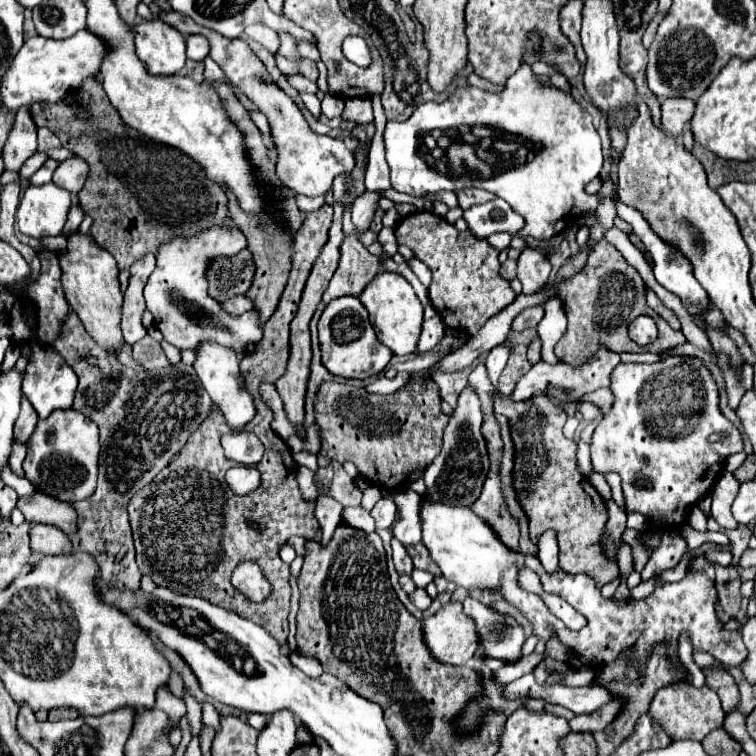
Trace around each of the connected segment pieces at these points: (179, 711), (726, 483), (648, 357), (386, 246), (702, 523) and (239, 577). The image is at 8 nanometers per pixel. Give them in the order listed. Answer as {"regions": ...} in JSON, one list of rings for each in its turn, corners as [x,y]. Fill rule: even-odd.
{"regions":[[[[163,686],[159,692],[157,692],[157,702],[155,702],[155,708],[157,710],[163,710],[173,724],[179,724],[181,716],[185,714],[185,702],[179,700],[177,696],[173,696],[167,686]]],[[[721,472],[721,476],[717,478],[713,490],[711,490],[711,498],[713,498],[713,506],[711,506],[711,516],[719,522],[719,526],[733,530],[737,528],[737,522],[731,514],[731,504],[737,496],[739,490],[739,482],[735,482],[735,476],[731,472]]],[[[621,354],[621,362],[657,362],[659,356],[657,354]]],[[[383,228],[379,232],[379,242],[383,246],[383,256],[379,258],[379,262],[383,266],[383,262],[387,262],[387,258],[391,258],[395,254],[395,250],[397,250],[397,240],[393,236],[393,228]]],[[[693,506],[693,508],[691,508],[689,518],[687,518],[687,524],[689,524],[691,528],[699,530],[699,532],[707,532],[707,516],[705,516],[705,514],[701,514],[701,516],[699,516],[697,506]]],[[[255,562],[239,564],[231,576],[231,584],[239,592],[243,592],[245,598],[249,598],[251,602],[263,602],[271,594],[271,584],[267,582],[259,564]]]]}

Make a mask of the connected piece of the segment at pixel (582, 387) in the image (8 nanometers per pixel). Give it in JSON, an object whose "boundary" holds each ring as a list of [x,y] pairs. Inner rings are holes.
{"boundary":[[[599,350],[593,358],[589,358],[581,368],[571,368],[565,362],[559,362],[555,366],[539,362],[535,364],[525,376],[519,378],[519,382],[515,384],[513,392],[511,392],[511,400],[519,402],[519,400],[527,400],[535,394],[547,394],[551,398],[563,400],[563,402],[579,402],[579,398],[587,392],[593,392],[597,388],[609,386],[609,374],[613,372],[613,368],[619,364],[619,356],[615,352],[607,352],[607,350]]]}

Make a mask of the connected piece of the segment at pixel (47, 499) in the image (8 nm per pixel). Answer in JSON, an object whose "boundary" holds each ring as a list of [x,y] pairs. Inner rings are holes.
{"boundary":[[[43,492],[31,494],[31,498],[19,498],[17,508],[23,512],[27,522],[41,522],[41,524],[53,524],[67,534],[75,532],[77,514],[67,502],[59,502]]]}

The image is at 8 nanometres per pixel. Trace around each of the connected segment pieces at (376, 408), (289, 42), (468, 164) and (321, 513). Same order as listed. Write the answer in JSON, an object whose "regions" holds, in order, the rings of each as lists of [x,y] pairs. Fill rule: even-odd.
{"regions":[[[[425,372],[413,374],[411,380],[397,392],[389,396],[369,394],[365,388],[341,384],[341,382],[323,382],[319,386],[315,398],[315,424],[319,426],[321,434],[321,452],[319,452],[319,466],[329,466],[335,462],[351,460],[361,476],[377,486],[383,492],[397,490],[417,468],[425,468],[441,450],[441,436],[447,426],[449,418],[441,412],[441,394],[439,386],[427,378]]],[[[279,32],[279,38],[281,38],[281,46],[279,46],[279,54],[285,56],[287,60],[293,60],[293,62],[299,62],[303,56],[297,52],[297,42],[291,34],[287,32]]],[[[521,66],[521,68],[519,68],[519,70],[517,70],[517,72],[515,72],[509,80],[507,80],[507,84],[505,84],[505,88],[503,88],[501,92],[487,92],[487,90],[481,90],[481,88],[477,88],[477,86],[463,86],[463,88],[457,88],[453,94],[449,94],[449,96],[447,96],[447,100],[443,100],[443,102],[425,102],[425,104],[417,106],[417,108],[415,108],[415,112],[413,112],[413,116],[411,116],[407,122],[387,122],[387,128],[385,128],[385,160],[387,160],[389,170],[391,170],[391,184],[393,184],[393,188],[395,188],[397,192],[405,192],[405,194],[413,194],[413,196],[427,196],[427,194],[435,194],[435,192],[441,192],[441,190],[461,190],[461,188],[483,188],[483,190],[489,190],[489,192],[497,194],[499,198],[503,198],[507,204],[511,204],[511,208],[513,208],[517,214],[521,214],[521,216],[525,218],[525,228],[519,232],[519,236],[533,236],[533,238],[537,238],[537,240],[547,240],[547,238],[551,238],[551,236],[555,236],[555,234],[563,232],[563,230],[565,230],[565,228],[569,228],[569,226],[571,226],[571,224],[573,224],[573,222],[575,222],[581,214],[585,214],[587,210],[595,210],[595,206],[597,206],[597,198],[595,198],[595,196],[589,196],[589,194],[585,192],[585,186],[587,186],[587,182],[591,182],[593,178],[597,178],[597,176],[599,176],[601,166],[603,166],[601,140],[599,140],[599,134],[597,134],[597,130],[595,130],[593,122],[591,122],[591,114],[587,114],[587,112],[581,108],[581,104],[573,98],[573,94],[563,92],[563,90],[559,90],[559,88],[551,86],[551,84],[541,84],[529,66]],[[461,126],[469,126],[469,128],[473,128],[473,126],[489,126],[489,128],[497,128],[497,130],[503,130],[503,132],[511,134],[511,136],[515,136],[515,152],[507,154],[507,168],[489,168],[485,158],[481,158],[481,156],[477,156],[477,154],[473,154],[473,156],[471,156],[471,152],[469,152],[469,150],[465,150],[465,148],[463,148],[463,144],[461,144],[461,142],[457,142],[457,138],[451,138],[451,136],[449,136],[449,130],[451,130],[451,128],[461,128]]],[[[321,494],[317,498],[317,508],[315,508],[315,518],[319,520],[321,524],[321,530],[323,530],[323,536],[321,536],[321,546],[327,546],[337,524],[339,524],[339,516],[341,516],[341,510],[343,506],[333,500],[331,496],[325,496]]]]}

